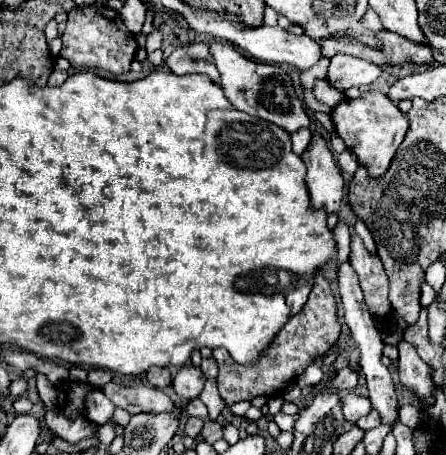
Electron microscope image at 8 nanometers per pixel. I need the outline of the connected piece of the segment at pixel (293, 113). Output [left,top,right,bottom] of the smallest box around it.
[210,41,310,133]

